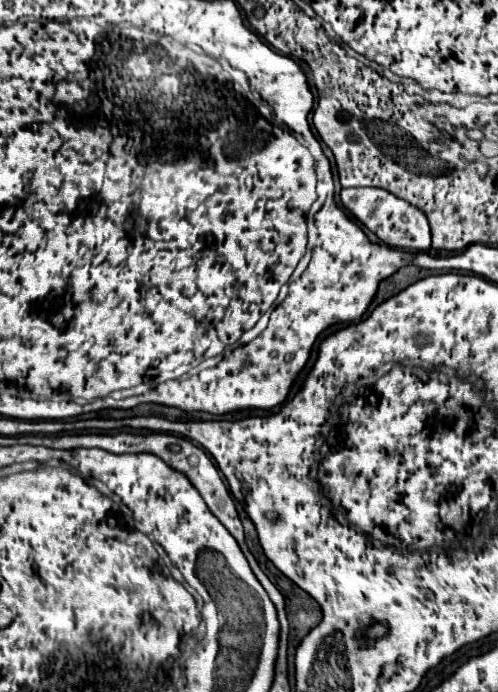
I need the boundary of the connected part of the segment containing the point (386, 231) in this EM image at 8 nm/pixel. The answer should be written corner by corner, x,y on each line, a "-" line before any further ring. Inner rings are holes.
343,188
341,204
387,246
401,248
401,250
413,250
413,252
421,252
431,246
431,234
429,234
429,224
427,224
425,214
421,210
417,210
415,206
411,206
409,202
393,196
387,190

